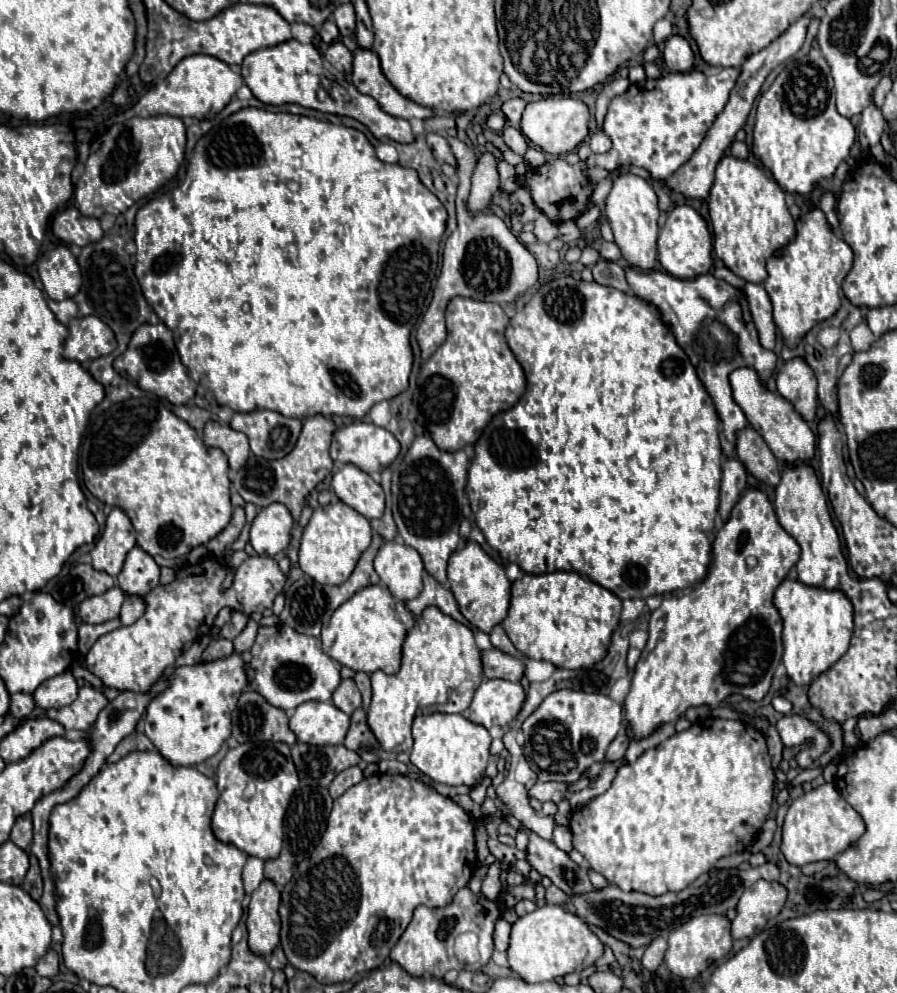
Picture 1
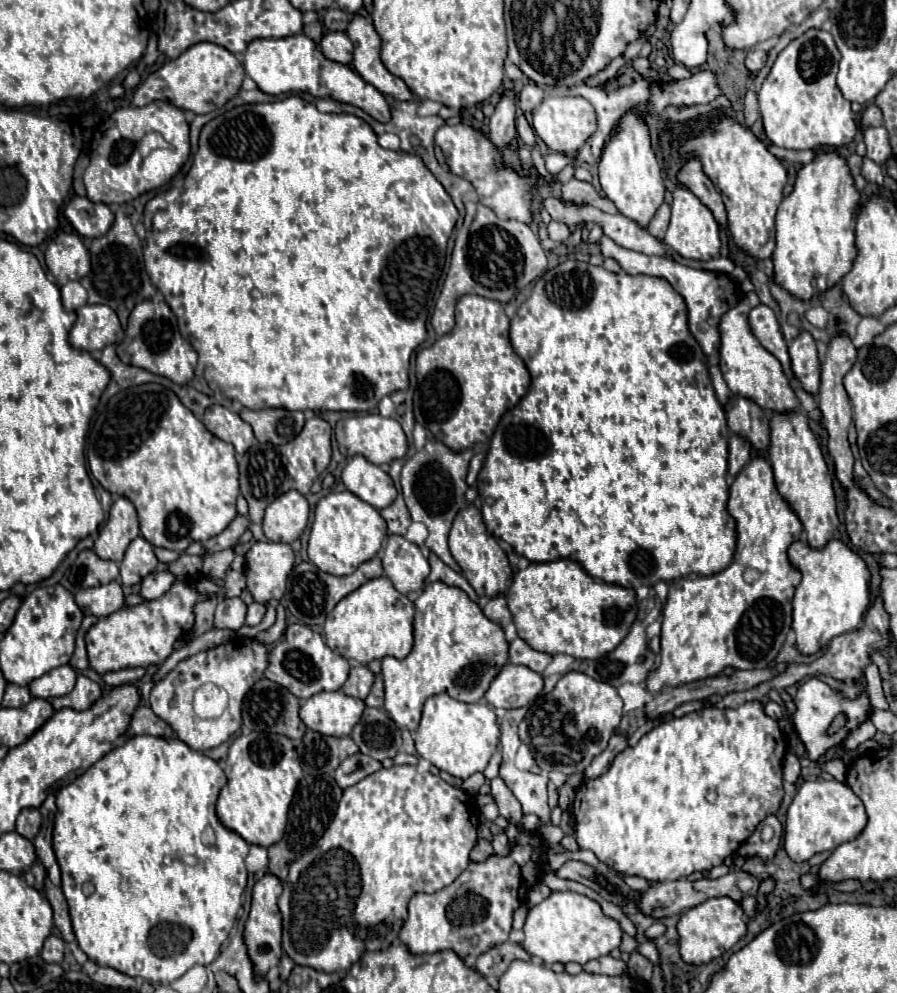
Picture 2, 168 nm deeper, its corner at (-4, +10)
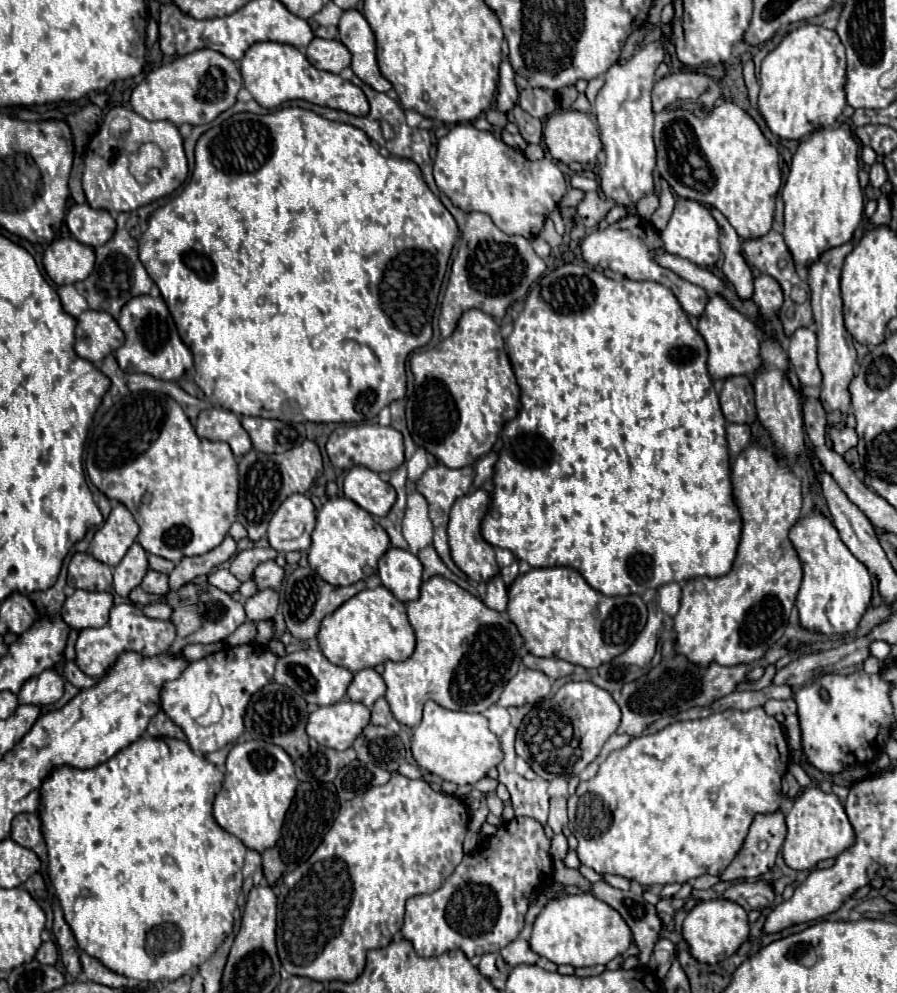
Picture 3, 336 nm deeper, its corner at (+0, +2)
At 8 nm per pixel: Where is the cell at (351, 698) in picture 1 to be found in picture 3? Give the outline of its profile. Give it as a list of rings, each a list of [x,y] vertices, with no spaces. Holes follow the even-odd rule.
[[[363,669],[363,671],[355,673],[353,683],[347,689],[347,697],[351,701],[371,707],[377,699],[381,699],[385,695],[385,689],[387,687],[383,683],[383,677],[375,669]]]

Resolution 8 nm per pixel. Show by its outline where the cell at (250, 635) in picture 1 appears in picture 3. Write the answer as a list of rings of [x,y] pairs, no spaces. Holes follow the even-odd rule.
[[[263,589],[257,595],[249,597],[245,601],[245,611],[247,611],[247,619],[249,621],[261,621],[261,619],[269,619],[275,615],[277,611],[277,601],[279,593],[275,589]]]

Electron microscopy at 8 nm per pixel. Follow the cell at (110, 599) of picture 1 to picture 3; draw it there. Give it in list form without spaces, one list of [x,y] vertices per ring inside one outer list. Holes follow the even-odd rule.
[[[77,589],[69,595],[63,603],[61,617],[71,629],[87,629],[87,627],[101,627],[109,621],[109,611],[113,607],[111,593],[97,593],[97,591],[81,591]]]

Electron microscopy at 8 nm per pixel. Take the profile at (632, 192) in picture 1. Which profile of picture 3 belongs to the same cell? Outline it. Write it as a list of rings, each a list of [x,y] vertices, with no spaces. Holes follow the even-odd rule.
[[[647,43],[625,63],[613,63],[605,73],[605,83],[597,93],[595,117],[605,145],[605,165],[599,173],[601,189],[619,205],[637,205],[639,199],[653,191],[655,145],[653,145],[653,107],[651,89],[655,69],[663,61],[663,45]]]

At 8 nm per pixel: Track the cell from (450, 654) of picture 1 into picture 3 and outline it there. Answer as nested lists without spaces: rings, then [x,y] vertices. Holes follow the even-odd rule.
[[[435,575],[421,585],[421,597],[409,601],[407,605],[409,623],[417,635],[417,647],[407,661],[395,663],[387,661],[383,679],[387,685],[387,701],[395,719],[407,727],[417,727],[421,723],[421,709],[425,701],[433,699],[445,709],[453,711],[473,711],[483,713],[491,705],[495,705],[501,697],[507,681],[521,669],[521,653],[523,653],[523,637],[509,617],[499,611],[489,609],[479,597],[461,589],[457,583]]]

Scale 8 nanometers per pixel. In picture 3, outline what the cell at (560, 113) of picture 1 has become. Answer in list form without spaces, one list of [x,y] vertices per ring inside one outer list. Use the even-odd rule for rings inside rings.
[[[569,111],[553,113],[543,129],[543,139],[553,155],[561,163],[595,163],[597,153],[603,149],[597,125],[587,113]]]

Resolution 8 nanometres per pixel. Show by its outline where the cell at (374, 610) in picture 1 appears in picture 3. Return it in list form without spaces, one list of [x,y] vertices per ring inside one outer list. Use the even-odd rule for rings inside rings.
[[[381,587],[363,589],[349,601],[345,601],[335,613],[321,622],[317,635],[323,655],[339,667],[357,673],[367,667],[375,667],[385,661],[405,661],[415,649],[415,633],[407,619],[405,603],[397,601],[395,595]]]

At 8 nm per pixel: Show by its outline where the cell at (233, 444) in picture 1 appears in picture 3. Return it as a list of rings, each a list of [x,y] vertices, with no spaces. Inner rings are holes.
[[[217,407],[203,409],[199,413],[195,429],[201,439],[229,443],[235,457],[241,457],[247,451],[251,451],[249,433],[241,427],[239,417],[233,411],[225,411],[225,409],[217,409]]]

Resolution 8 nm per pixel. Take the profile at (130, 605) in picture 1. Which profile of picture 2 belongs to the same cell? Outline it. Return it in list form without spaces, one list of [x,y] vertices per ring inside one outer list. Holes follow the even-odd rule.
[[[155,571],[141,581],[141,597],[145,601],[155,601],[169,591],[173,581],[175,577],[169,571]]]

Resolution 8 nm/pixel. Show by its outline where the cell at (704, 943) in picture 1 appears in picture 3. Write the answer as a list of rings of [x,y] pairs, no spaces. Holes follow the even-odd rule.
[[[729,899],[699,901],[685,917],[681,933],[683,933],[683,939],[691,947],[691,955],[701,963],[713,965],[713,963],[723,961],[725,957],[733,955],[741,947],[741,943],[747,939],[747,935],[749,935],[747,911]]]

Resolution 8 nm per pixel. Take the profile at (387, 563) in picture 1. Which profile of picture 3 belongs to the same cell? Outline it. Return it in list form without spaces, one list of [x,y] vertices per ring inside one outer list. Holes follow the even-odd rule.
[[[391,547],[379,559],[379,577],[383,585],[403,603],[419,597],[421,573],[423,573],[421,561],[405,549]]]

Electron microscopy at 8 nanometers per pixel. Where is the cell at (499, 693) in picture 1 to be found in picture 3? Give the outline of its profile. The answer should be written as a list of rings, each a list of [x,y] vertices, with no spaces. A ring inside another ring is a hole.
[[[521,667],[519,673],[505,685],[505,691],[499,699],[499,705],[513,707],[513,705],[527,705],[537,703],[547,697],[551,691],[551,679],[543,671]]]

